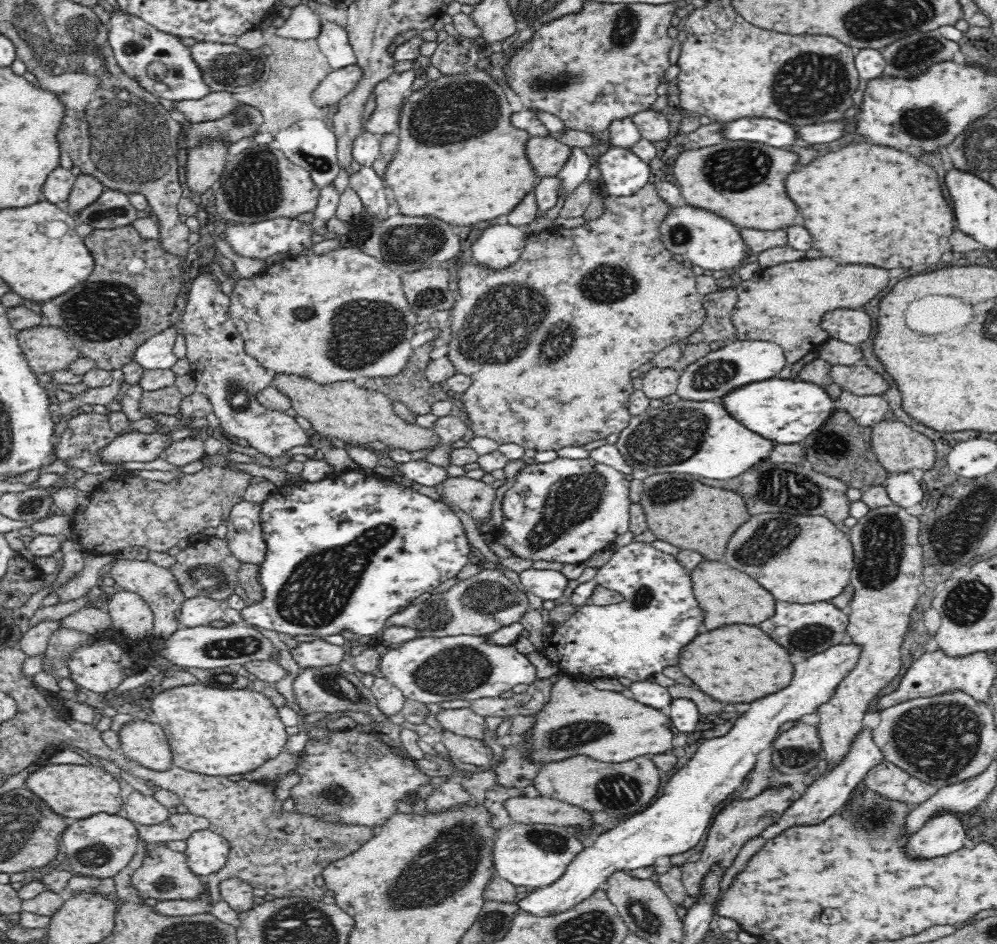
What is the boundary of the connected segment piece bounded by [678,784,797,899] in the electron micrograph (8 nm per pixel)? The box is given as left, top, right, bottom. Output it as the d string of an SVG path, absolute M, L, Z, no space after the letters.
M782 784L774 787L770 786L760 794L752 798L736 798L730 801L717 814L713 815L713 822L708 830L708 835L705 844L701 850L701 857L696 862L684 862L678 866L681 870L681 882L685 892L697 898L701 894L701 883L712 864L719 862L723 868L728 868L736 854L750 838L758 836L767 827L770 826L776 819L780 818L782 812L786 810L796 798L796 788L790 784Z

